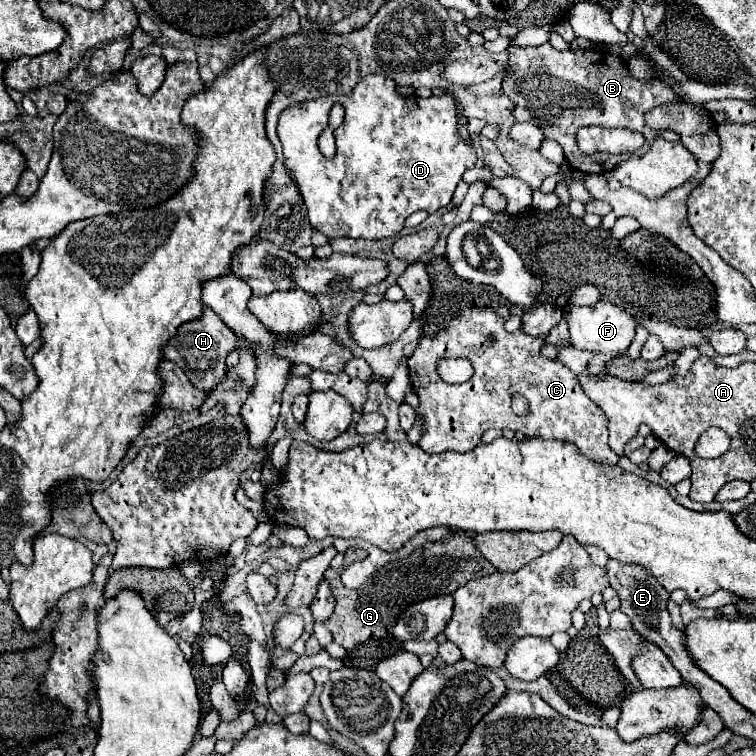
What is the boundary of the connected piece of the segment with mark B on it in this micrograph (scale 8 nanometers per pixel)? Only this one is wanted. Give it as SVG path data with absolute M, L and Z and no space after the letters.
M544 43L542 47L528 47L528 49L510 49L508 55L508 69L502 79L502 91L520 107L528 109L538 119L544 119L540 123L540 131L544 139L552 139L562 145L566 153L566 161L572 169L578 169L586 175L598 173L604 175L612 171L616 165L620 165L628 155L582 155L576 147L574 133L580 127L628 127L638 129L644 137L644 151L654 143L658 135L678 141L678 135L672 131L652 131L644 125L644 113L652 107L658 107L662 103L676 101L676 95L670 87L666 87L660 81L652 81L648 85L636 81L628 69L624 59L610 55L606 49L596 51L558 51L550 43Z

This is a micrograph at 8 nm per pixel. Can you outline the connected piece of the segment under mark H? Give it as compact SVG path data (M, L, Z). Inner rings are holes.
M204 307L202 317L182 323L178 327L176 335L164 345L164 357L180 365L196 387L210 391L224 381L226 375L224 359L234 347L236 347L236 335L220 321L220 317L216 317L216 313L212 313L212 309Z

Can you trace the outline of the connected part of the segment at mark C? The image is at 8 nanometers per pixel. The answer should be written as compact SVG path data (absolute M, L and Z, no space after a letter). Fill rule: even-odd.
M488 307L462 309L462 313L448 321L436 335L420 337L416 351L408 357L412 387L420 397L416 413L424 417L424 433L418 445L426 453L464 453L474 449L480 443L482 433L494 427L522 431L526 437L568 441L588 459L616 465L618 455L608 445L606 415L582 391L570 369L540 355L542 345L542 337L528 337L522 331L508 333L504 329L504 319ZM454 357L466 357L474 367L472 379L462 385L442 381L436 371L436 361ZM512 393L522 393L528 399L528 415L520 417L512 413Z

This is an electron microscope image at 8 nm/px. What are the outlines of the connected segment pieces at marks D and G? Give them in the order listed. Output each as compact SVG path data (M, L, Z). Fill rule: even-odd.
M380 75L364 77L348 95L326 95L290 105L280 113L276 131L284 149L284 167L304 197L310 225L328 239L384 239L400 233L406 217L414 211L426 209L428 213L436 213L446 207L452 201L464 171L476 161L474 147L458 133L456 107L450 95L428 99L400 97L396 93L396 83L390 77ZM332 103L342 103L346 107L346 117L334 131L336 155L328 159L318 149L318 137L328 127Z
M452 535L446 541L418 547L410 557L386 563L362 585L362 589L344 587L344 583L340 581L340 571L328 569L324 573L324 579L332 587L336 609L332 617L324 621L324 625L332 633L334 641L350 651L354 645L360 645L368 639L386 639L408 601L412 605L416 601L422 601L424 597L450 595L470 579L480 579L494 571L496 567L480 557L480 553L476 553L468 535Z

